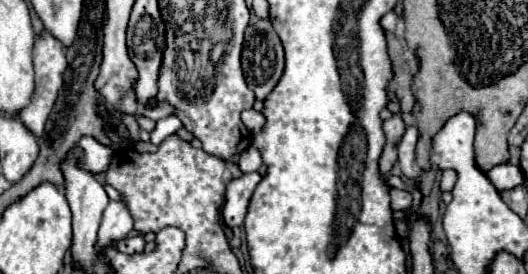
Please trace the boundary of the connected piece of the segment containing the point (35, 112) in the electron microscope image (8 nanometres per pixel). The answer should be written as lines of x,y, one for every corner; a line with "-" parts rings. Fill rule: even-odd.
46,31
34,45
34,73
36,73
36,91
32,101
24,111
20,111
18,119
34,133
40,135
44,131
44,123
56,103
56,93
64,83
66,71
66,53
60,47
60,41
52,39

